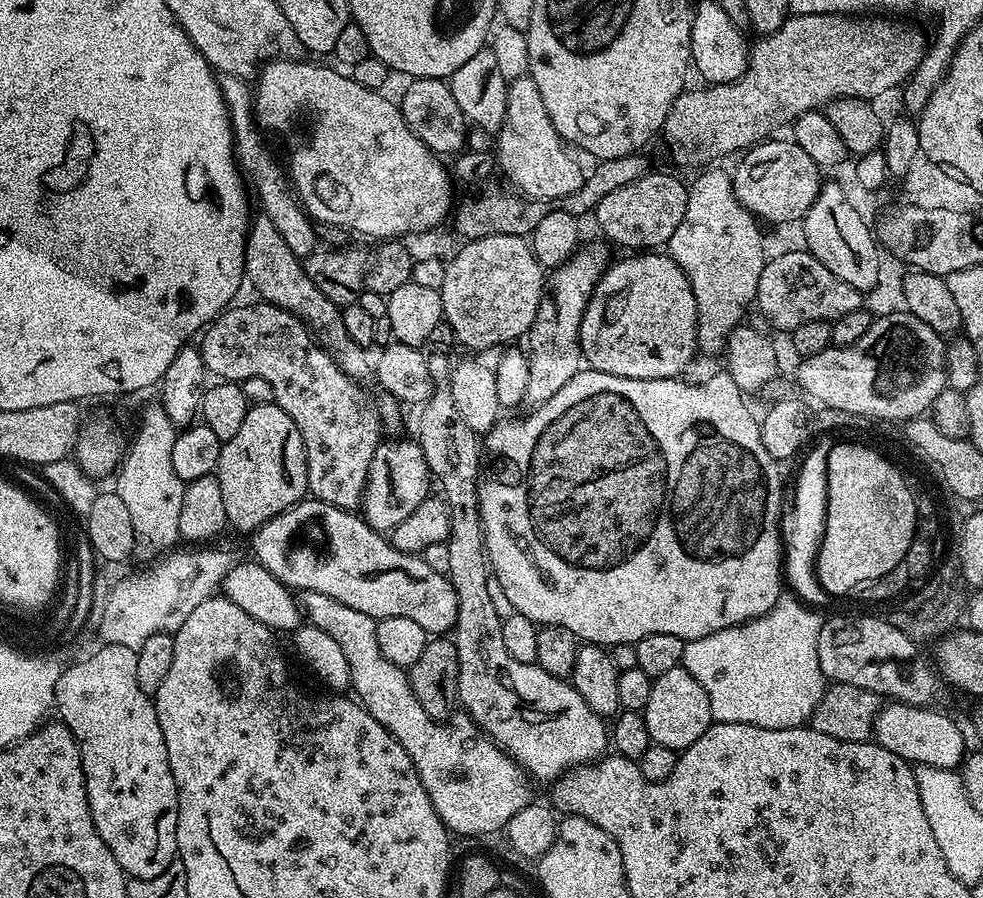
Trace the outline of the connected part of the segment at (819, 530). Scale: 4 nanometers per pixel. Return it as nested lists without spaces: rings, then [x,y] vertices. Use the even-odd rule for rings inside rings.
[[[828,434],[822,435],[807,449],[805,456],[796,476],[794,486],[794,498],[792,508],[781,517],[781,543],[782,543],[782,572],[785,581],[791,586],[789,588],[803,603],[814,608],[823,608],[822,606],[831,603],[831,596],[820,584],[816,576],[816,558],[820,550],[821,538],[824,536],[825,518],[828,513],[828,458],[830,450],[836,443],[835,437]]]

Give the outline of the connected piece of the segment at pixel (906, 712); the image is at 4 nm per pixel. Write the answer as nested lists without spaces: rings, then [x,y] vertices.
[[[888,702],[876,715],[874,725],[875,743],[881,744],[890,754],[907,760],[915,766],[925,764],[935,768],[959,769],[964,763],[966,749],[960,728],[944,712],[935,712],[932,706]]]

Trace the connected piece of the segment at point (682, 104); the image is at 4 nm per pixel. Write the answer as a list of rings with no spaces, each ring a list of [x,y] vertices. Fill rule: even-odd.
[[[831,12],[830,14],[799,14],[789,15],[788,21],[785,22],[778,30],[774,30],[774,34],[769,36],[760,36],[757,44],[751,45],[748,54],[748,69],[740,75],[738,79],[729,84],[709,84],[707,86],[699,86],[691,92],[685,90],[681,92],[680,97],[674,102],[674,106],[670,110],[670,114],[666,118],[662,129],[662,136],[668,139],[668,144],[672,148],[676,148],[676,152],[682,159],[688,160],[691,156],[696,156],[699,152],[709,152],[712,156],[728,156],[731,152],[735,154],[743,153],[745,150],[769,139],[780,127],[791,125],[797,116],[806,114],[807,112],[815,112],[821,106],[826,106],[831,100],[841,100],[842,98],[862,98],[863,100],[879,101],[879,96],[884,96],[887,92],[892,92],[896,87],[907,85],[912,79],[912,73],[916,67],[924,61],[924,54],[928,51],[930,44],[924,36],[916,28],[911,28],[908,24],[895,24],[895,19],[885,18],[880,14],[868,14],[863,18],[857,18],[852,14],[841,14]]]

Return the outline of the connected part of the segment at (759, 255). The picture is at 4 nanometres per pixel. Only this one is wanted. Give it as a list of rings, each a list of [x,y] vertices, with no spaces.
[[[720,168],[704,171],[688,189],[686,215],[681,225],[667,242],[668,254],[678,262],[679,268],[688,276],[694,291],[696,308],[696,343],[703,354],[720,353],[727,347],[729,335],[745,319],[745,312],[755,301],[758,280],[768,254],[764,252],[764,238],[759,221],[737,200],[733,192],[731,173]]]

